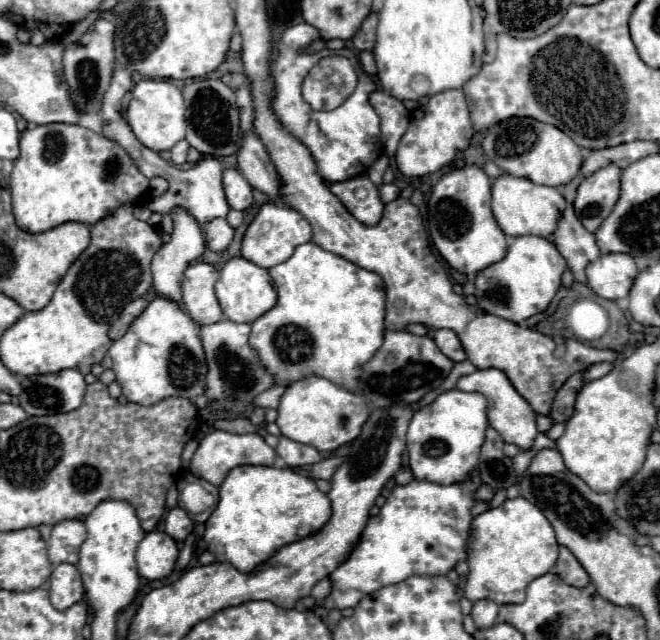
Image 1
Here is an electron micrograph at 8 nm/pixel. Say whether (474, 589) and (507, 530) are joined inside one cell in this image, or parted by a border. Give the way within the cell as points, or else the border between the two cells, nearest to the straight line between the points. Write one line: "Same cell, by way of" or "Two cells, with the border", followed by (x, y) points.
Same cell, by way of (474, 587), (506, 559)

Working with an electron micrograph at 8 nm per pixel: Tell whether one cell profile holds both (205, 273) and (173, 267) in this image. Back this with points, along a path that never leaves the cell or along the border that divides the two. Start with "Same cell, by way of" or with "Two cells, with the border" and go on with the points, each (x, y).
Two cells, with the border (184, 309), (182, 299), (182, 281), (184, 278), (184, 271), (189, 267), (190, 263), (201, 260)

